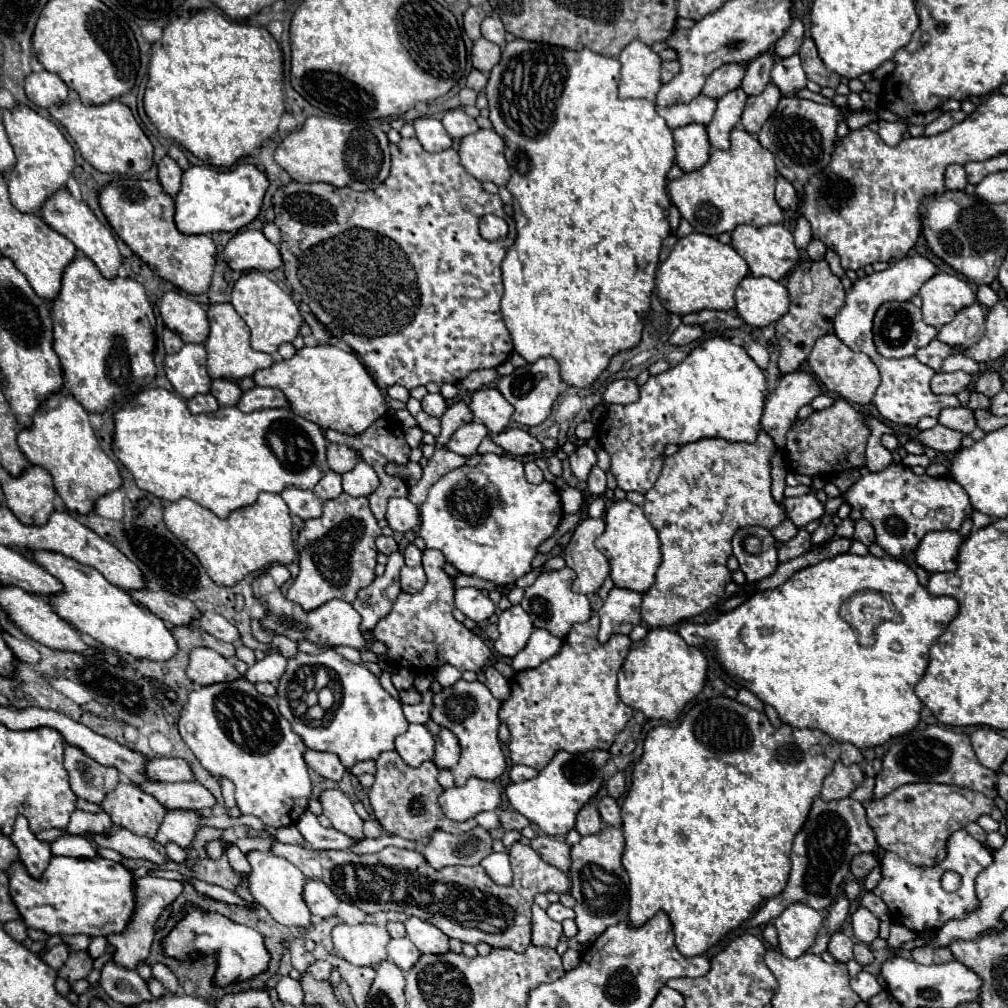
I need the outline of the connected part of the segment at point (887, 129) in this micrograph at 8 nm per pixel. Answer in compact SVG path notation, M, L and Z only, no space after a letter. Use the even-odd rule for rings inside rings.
M879 122L879 136L889 146L899 144L905 130L907 128L903 128L903 122Z

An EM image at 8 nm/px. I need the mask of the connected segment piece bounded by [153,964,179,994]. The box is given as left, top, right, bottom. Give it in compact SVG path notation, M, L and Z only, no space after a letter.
M155 964L155 966L153 966L153 976L167 988L167 992L175 994L175 992L179 990L179 982L177 982L175 974L173 974L167 966L163 966L163 964Z

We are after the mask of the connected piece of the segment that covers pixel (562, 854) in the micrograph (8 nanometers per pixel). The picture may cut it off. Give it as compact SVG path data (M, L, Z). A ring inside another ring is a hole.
M537 836L531 840L531 848L541 856L543 862L567 872L571 866L571 856L569 850L571 846L565 842L559 842L551 836Z

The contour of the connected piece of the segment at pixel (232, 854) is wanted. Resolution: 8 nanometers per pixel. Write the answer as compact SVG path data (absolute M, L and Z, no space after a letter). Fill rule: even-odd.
M229 846L225 854L227 854L227 858L229 858L231 868L233 868L237 874L247 876L247 874L251 872L251 866L249 866L249 862L247 862L247 856L245 856L237 846Z

